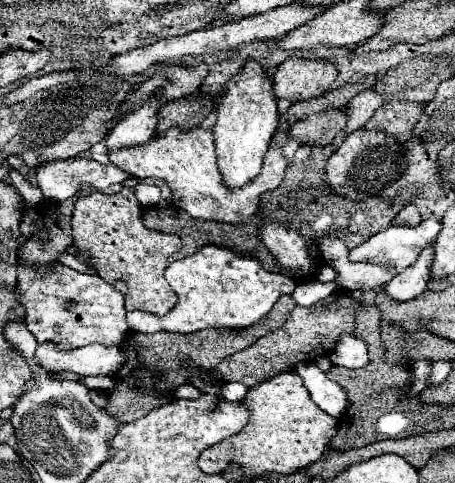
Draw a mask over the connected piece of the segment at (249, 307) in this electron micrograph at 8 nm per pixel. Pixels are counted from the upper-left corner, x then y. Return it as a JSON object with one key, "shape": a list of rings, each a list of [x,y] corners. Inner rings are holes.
{"shape":[[[205,247],[193,257],[175,261],[167,267],[165,275],[173,291],[179,295],[177,305],[163,317],[143,311],[129,311],[129,329],[139,333],[195,333],[207,327],[249,327],[265,317],[281,295],[293,293],[295,289],[293,279],[279,273],[269,273],[259,265],[259,261],[251,257],[237,257],[221,247]]]}

